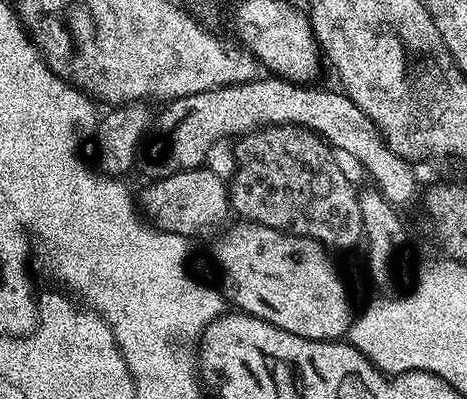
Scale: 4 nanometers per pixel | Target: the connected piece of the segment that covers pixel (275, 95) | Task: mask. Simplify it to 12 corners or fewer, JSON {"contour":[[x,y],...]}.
{"contour":[[269,75],[168,102],[164,168],[232,133],[300,125],[354,157],[393,206],[414,166],[345,92]]}

